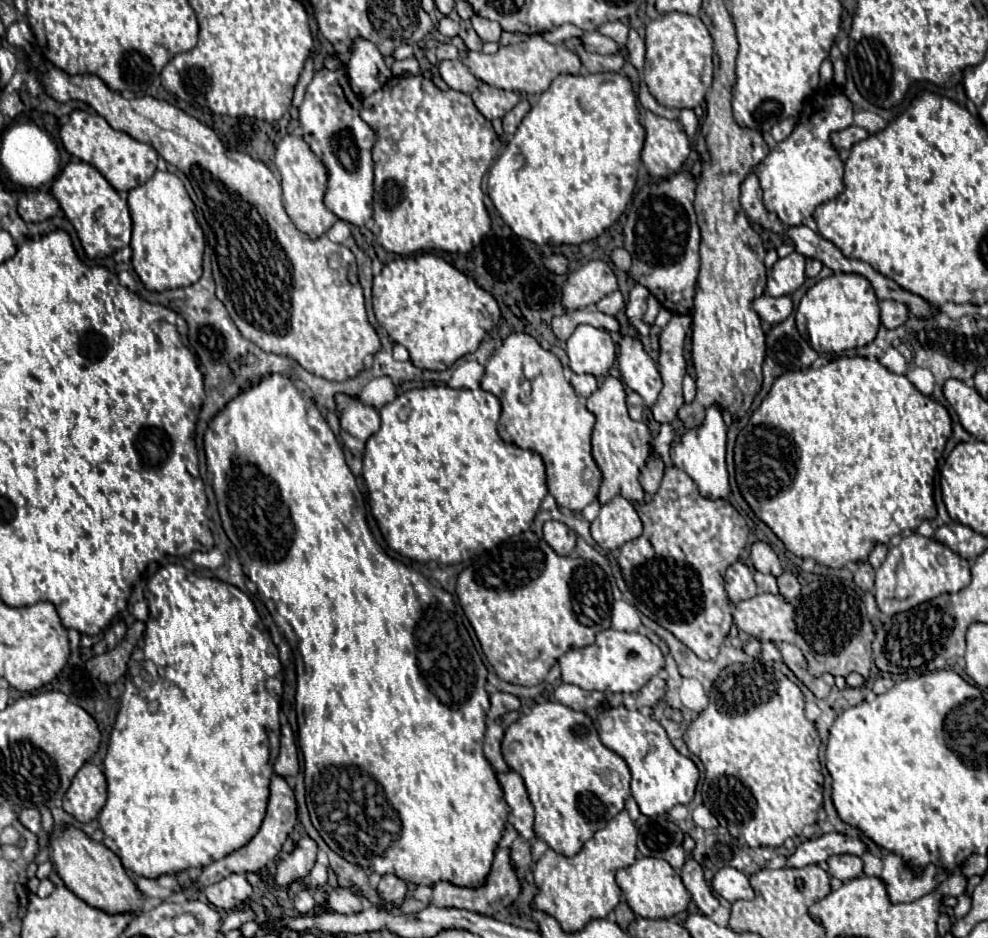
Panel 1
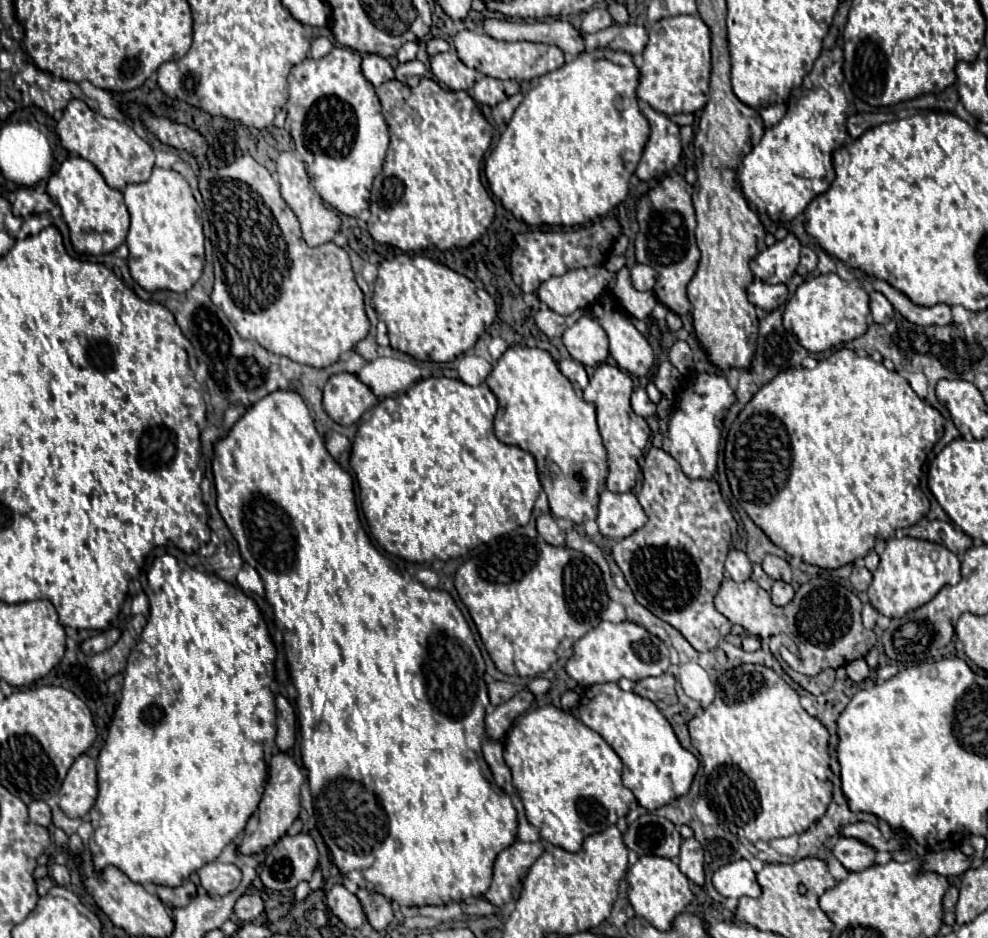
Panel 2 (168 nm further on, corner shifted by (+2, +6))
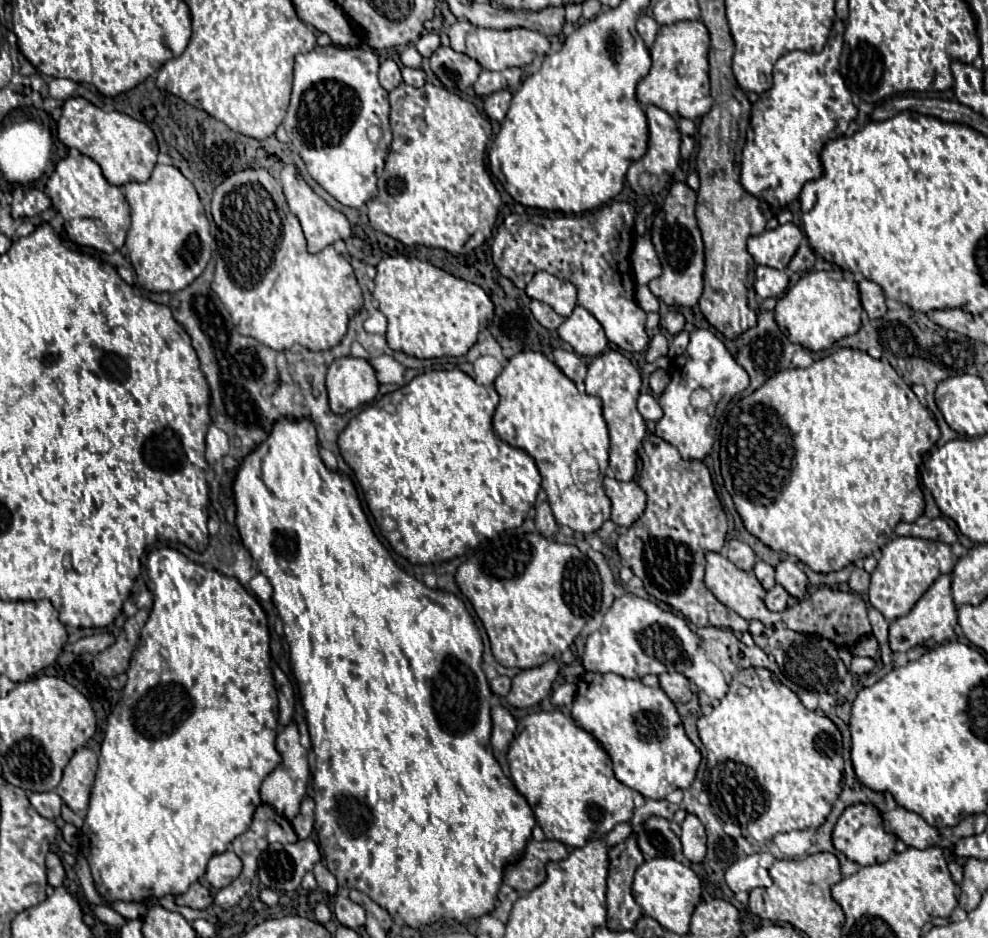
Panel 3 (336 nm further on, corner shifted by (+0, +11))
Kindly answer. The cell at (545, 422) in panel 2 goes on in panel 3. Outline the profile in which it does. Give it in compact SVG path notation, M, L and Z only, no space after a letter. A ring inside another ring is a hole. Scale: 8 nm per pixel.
M533 350L509 358L507 366L495 380L495 390L501 400L493 414L493 428L503 442L525 450L535 460L543 476L541 486L547 492L557 524L569 526L581 534L595 532L605 520L609 520L611 512L611 502L601 488L601 480L609 466L609 434L601 416L601 400L581 394L543 352ZM583 450L599 460L601 480L597 482L595 494L579 490L569 470L573 456Z

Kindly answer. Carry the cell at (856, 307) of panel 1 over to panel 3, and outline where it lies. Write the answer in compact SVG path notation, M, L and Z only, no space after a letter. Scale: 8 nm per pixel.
M847 270L807 272L793 288L789 288L775 306L775 318L779 328L791 336L791 342L801 344L813 352L825 350L845 336L855 334L861 328L861 296L855 276Z

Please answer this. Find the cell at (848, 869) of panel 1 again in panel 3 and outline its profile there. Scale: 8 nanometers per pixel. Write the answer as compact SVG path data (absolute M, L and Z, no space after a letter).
M857 804L845 808L845 812L839 816L835 828L833 828L833 846L843 852L849 860L865 866L865 864L881 864L885 862L893 852L895 836L887 834L881 822L881 814L867 804Z

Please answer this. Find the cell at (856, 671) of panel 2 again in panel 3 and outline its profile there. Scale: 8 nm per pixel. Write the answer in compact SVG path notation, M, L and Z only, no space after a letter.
M853 656L853 662L851 662L851 672L855 674L867 674L871 672L875 666L875 660L873 658L867 658L867 656Z

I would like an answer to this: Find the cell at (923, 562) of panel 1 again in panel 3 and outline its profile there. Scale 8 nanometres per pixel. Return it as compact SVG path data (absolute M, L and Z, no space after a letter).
M893 538L881 550L881 558L877 568L871 574L869 586L869 602L875 606L887 620L901 618L911 612L917 600L929 590L929 586L941 576L949 574L957 562L951 546L945 542L933 542L923 538Z

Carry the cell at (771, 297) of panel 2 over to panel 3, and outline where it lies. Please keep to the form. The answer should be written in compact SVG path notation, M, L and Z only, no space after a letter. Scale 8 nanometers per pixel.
M757 266L755 270L755 280L753 288L761 298L771 298L771 296L781 296L787 290L787 274L783 270L767 268L767 266Z

